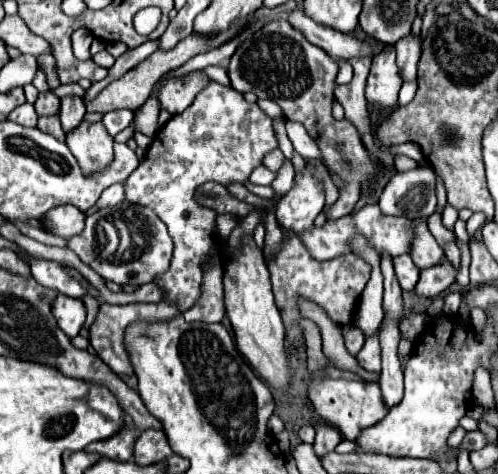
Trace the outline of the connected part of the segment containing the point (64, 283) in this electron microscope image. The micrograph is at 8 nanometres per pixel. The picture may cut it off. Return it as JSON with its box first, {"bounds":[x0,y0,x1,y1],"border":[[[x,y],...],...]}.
{"bounds":[30,256,86,298],"border":[[[30,256],[30,270],[32,276],[38,280],[38,284],[52,288],[60,294],[72,296],[72,298],[82,298],[86,290],[80,286],[78,280],[74,280],[66,268],[62,268],[60,262],[50,262],[50,260],[36,260]]]}

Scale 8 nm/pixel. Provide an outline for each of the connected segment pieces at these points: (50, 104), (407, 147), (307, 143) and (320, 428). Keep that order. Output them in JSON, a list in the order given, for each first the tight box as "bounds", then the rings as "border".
[{"bounds":[34,90,60,116],"border":[[[52,90],[40,92],[34,108],[36,108],[38,116],[54,116],[54,114],[58,114],[58,110],[60,110],[60,98],[58,98]]]},{"bounds":[390,142,424,162],"border":[[[406,142],[406,144],[396,144],[396,146],[392,146],[392,148],[390,148],[390,152],[392,152],[394,156],[404,154],[404,156],[408,156],[408,158],[416,160],[416,162],[420,162],[420,160],[424,158],[424,156],[422,156],[422,152],[420,152],[420,148],[418,148],[418,144],[412,144],[412,142]]]},{"bounds":[286,122,322,160],"border":[[[286,122],[286,132],[288,132],[288,138],[290,142],[294,144],[294,150],[300,152],[304,158],[316,158],[320,160],[322,158],[322,152],[318,148],[318,144],[310,138],[310,134],[306,132],[306,128],[298,122]]]},{"bounds":[312,422,340,456],"border":[[[314,422],[312,426],[316,428],[316,440],[314,440],[316,454],[322,456],[334,450],[336,444],[340,442],[340,432],[336,428],[330,428],[330,424],[322,424],[322,422]]]}]

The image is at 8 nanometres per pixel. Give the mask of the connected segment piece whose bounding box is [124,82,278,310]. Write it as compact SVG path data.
M210 82L196 100L182 112L172 116L156 134L144 162L126 178L126 200L150 206L168 226L174 240L174 258L170 270L154 282L164 290L164 298L188 310L200 298L202 264L210 258L216 244L216 212L202 208L194 200L194 190L214 180L218 184L244 184L250 172L262 164L262 158L278 148L272 118L258 104L244 100L234 88Z

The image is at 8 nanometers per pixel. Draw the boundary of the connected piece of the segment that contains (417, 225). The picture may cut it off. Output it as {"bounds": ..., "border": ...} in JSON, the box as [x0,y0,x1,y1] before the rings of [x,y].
{"bounds":[410,218,444,268],"border":[[[416,218],[414,224],[414,244],[410,246],[410,256],[418,268],[430,268],[444,258],[444,250],[438,246],[436,238],[430,234],[426,220]]]}

